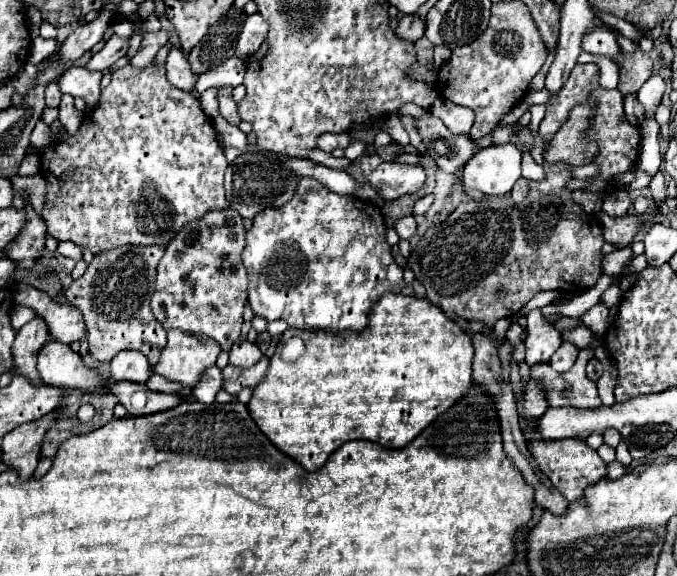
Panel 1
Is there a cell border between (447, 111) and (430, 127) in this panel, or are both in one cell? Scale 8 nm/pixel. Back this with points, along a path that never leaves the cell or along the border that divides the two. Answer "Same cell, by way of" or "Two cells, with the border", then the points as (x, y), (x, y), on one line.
Two cells, with the border (429, 112), (434, 117), (440, 118), (445, 123), (445, 126), (447, 126), (449, 130), (453, 131), (453, 134), (459, 135), (469, 133)

